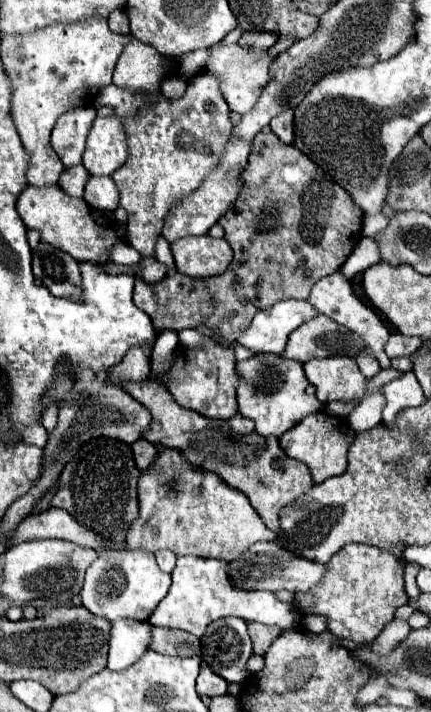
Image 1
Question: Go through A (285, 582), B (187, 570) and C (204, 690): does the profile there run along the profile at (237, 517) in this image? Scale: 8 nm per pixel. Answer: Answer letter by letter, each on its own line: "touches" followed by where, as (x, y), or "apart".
A: touches (250, 547)
B: touches (203, 557)
C: apart

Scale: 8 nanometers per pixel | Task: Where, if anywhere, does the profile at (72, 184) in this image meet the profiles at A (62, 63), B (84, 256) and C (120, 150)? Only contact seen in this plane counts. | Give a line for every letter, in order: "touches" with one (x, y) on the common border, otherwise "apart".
A: touches (60, 175)
B: touches (67, 192)
C: touches (85, 168)

